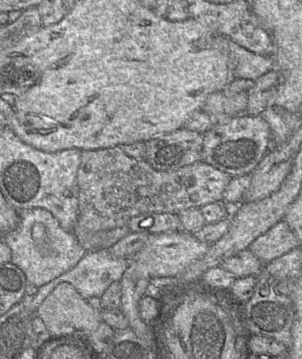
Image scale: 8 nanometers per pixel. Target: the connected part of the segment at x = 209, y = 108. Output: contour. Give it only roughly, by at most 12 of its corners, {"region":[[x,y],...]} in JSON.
{"region":[[235,77],[201,111],[214,124],[244,114],[254,83]]}

